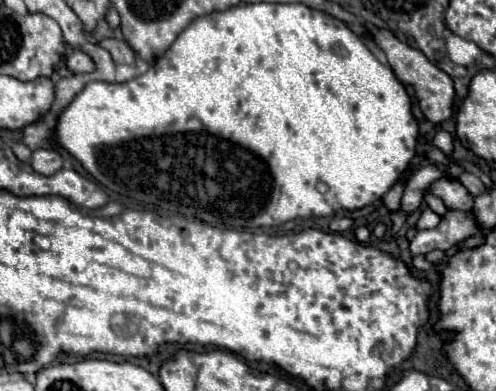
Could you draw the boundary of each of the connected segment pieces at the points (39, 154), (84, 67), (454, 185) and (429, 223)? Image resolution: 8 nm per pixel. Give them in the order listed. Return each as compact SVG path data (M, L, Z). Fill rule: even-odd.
M37 149L37 151L33 151L31 167L33 167L37 173L51 175L51 173L59 171L61 165L63 165L63 157L61 157L55 149Z
M73 51L65 57L65 67L73 73L89 73L91 71L91 57L83 57L83 53Z
M439 179L429 187L431 193L443 199L447 209L465 209L469 211L473 207L473 195L457 181L457 179Z
M427 207L427 209L421 213L419 221L417 221L417 229L431 229L431 227L439 225L439 221L441 221L441 217Z

